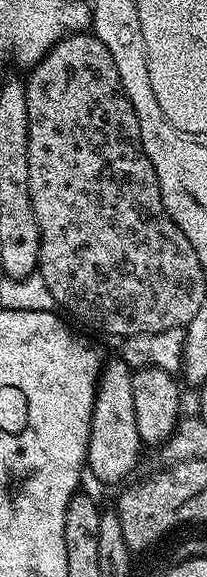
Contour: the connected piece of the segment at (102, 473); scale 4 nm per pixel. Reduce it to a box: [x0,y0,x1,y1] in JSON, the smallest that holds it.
[87,358,140,484]

